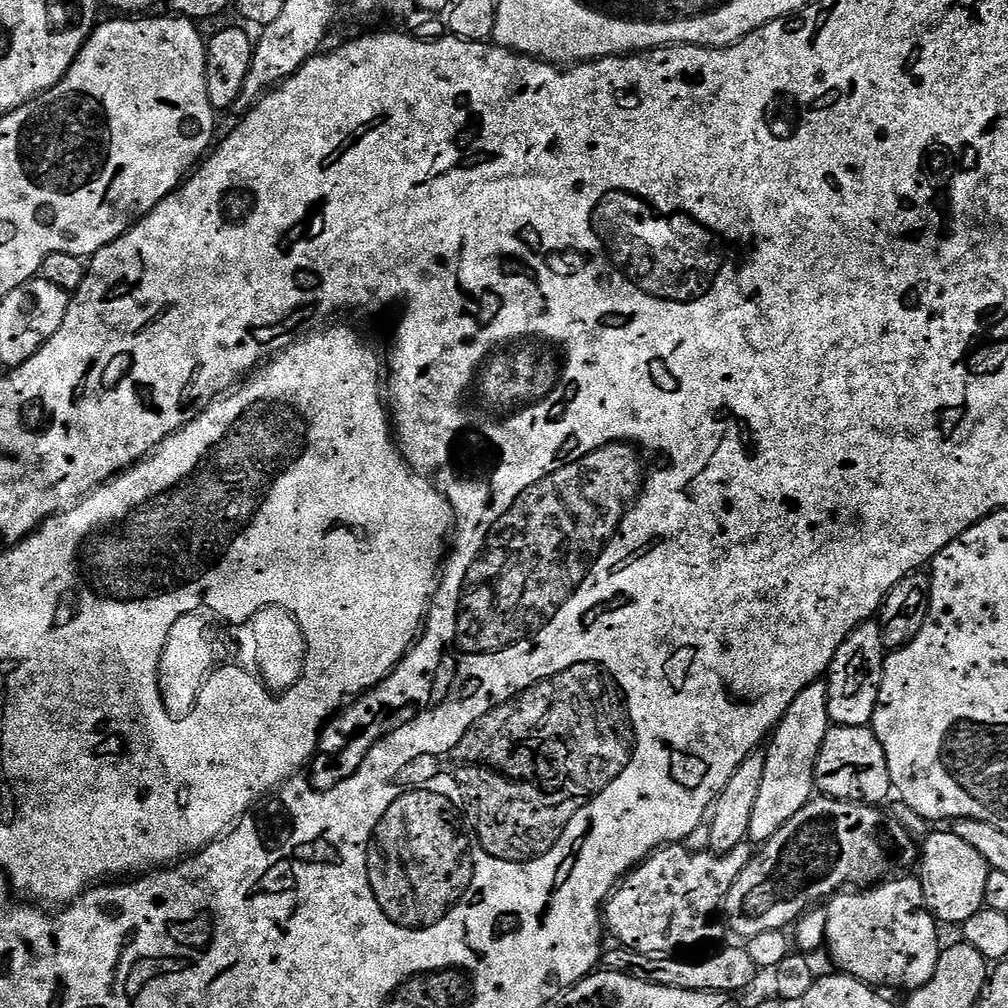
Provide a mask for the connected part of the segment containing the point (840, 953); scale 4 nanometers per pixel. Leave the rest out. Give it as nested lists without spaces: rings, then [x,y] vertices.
[[[904,874],[901,880],[892,880],[893,878],[885,879],[883,882],[865,887],[863,890],[844,890],[839,894],[831,897],[827,901],[826,907],[828,910],[828,921],[826,922],[826,952],[832,955],[832,960],[837,964],[839,971],[846,976],[853,976],[855,980],[863,980],[866,984],[873,986],[881,986],[885,984],[888,988],[900,988],[905,984],[905,989],[911,990],[926,986],[926,982],[930,982],[930,978],[934,978],[934,970],[938,970],[938,958],[942,951],[942,943],[940,944],[940,932],[938,921],[924,905],[924,895],[922,894],[922,886],[919,879],[915,875]]]

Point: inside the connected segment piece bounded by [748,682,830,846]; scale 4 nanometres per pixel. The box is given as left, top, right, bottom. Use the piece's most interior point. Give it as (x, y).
(791, 754)

